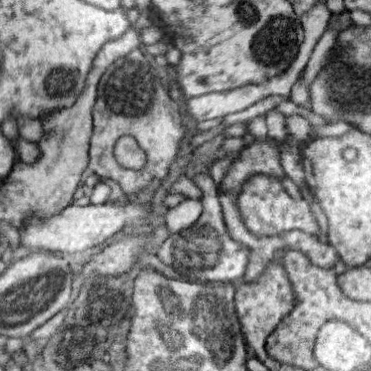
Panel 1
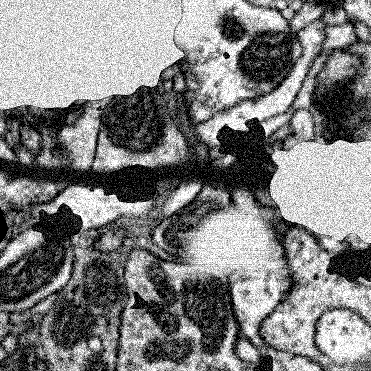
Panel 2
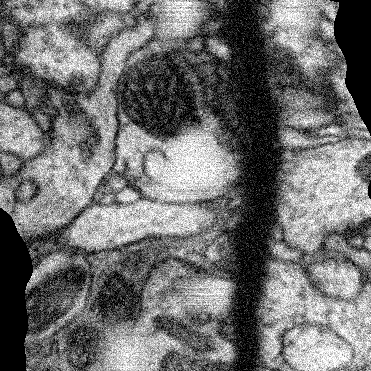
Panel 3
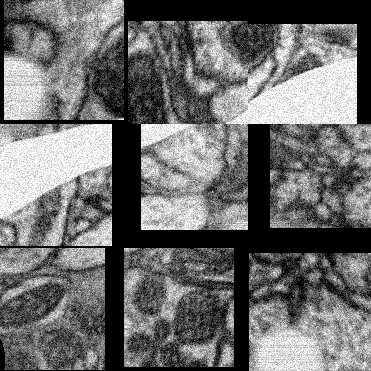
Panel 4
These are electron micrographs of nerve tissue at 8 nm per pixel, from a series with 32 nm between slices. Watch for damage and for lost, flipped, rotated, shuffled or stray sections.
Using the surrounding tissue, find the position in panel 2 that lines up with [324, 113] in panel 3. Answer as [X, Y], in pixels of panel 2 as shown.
[351, 131]

